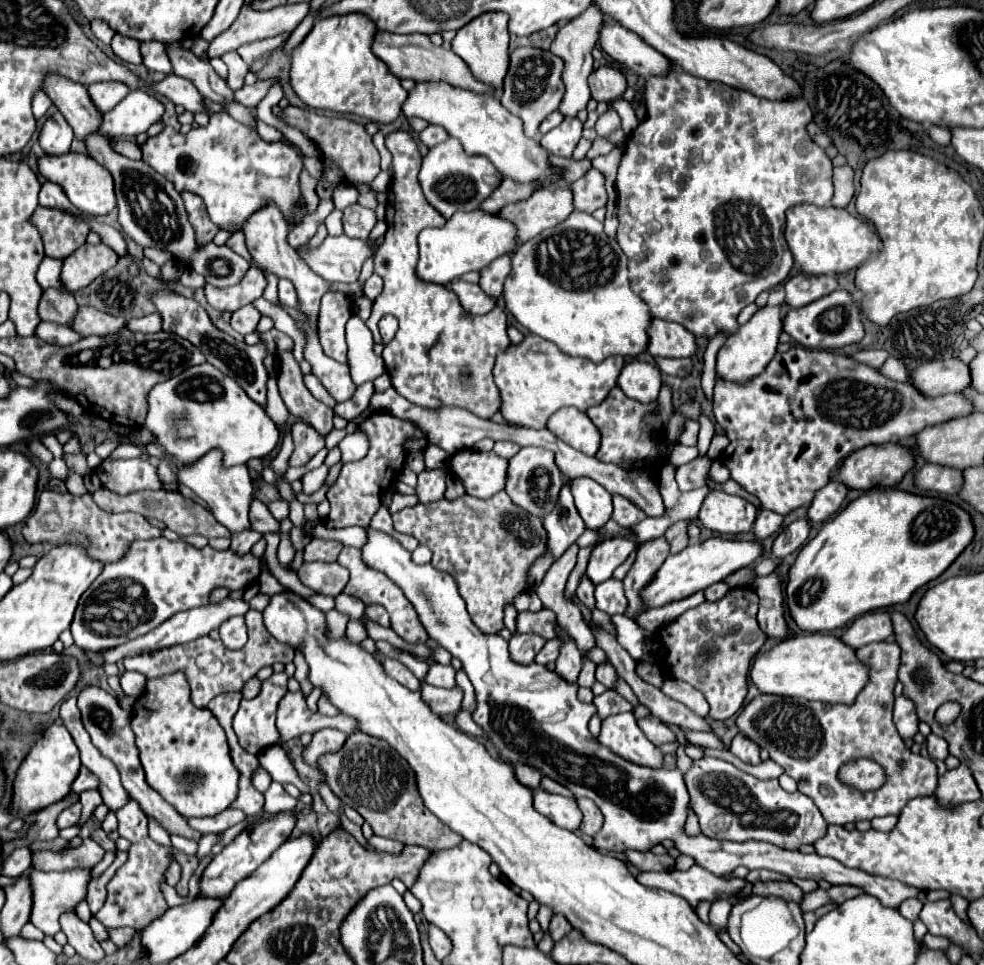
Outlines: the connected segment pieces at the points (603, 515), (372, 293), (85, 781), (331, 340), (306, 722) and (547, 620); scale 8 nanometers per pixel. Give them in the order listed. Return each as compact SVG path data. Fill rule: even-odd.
M591 478L571 480L571 492L575 496L575 506L589 530L603 528L611 518L611 494Z
M371 276L367 282L365 282L365 286L363 286L363 292L365 292L365 296L367 298L371 298L371 300L375 300L377 296L379 296L379 292L381 292L381 288L383 288L383 280L379 278L379 276Z
M81 768L71 788L73 788L73 792L81 794L83 790L89 790L89 788L95 788L95 784L99 784L99 782L95 780L95 774L91 774L91 772L87 770L87 768Z
M329 292L321 300L319 308L319 340L323 352L337 360L347 362L347 344L345 344L345 324L351 316L349 298L341 292Z
M301 690L287 692L287 696L279 702L277 728L279 728L279 732L283 732L283 740L279 740L279 744L285 744L289 738L301 736L305 732L313 734L313 732L327 728L327 726L343 730L345 734L351 734L357 730L357 724L347 716L337 714L333 718L327 718L327 716L311 714Z
M551 610L519 612L519 616L517 616L517 630L519 632L539 634L545 640L551 640L551 638L557 636L557 616Z

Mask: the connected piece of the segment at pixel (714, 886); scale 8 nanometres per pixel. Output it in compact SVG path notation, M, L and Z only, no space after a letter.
M693 864L689 870L681 872L681 870L667 870L667 872L641 872L637 876L639 882L643 882L643 886L649 888L659 888L659 890L667 890L673 892L677 896L683 896L693 908L697 906L697 902L701 900L715 900L717 892L727 892L727 894L735 894L739 888L745 886L745 880L741 878L719 878L713 872L707 872L705 868Z

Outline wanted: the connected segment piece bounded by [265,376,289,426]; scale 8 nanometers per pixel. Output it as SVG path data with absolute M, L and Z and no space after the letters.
M269 376L267 380L267 406L265 406L267 414L271 416L271 420L275 420L277 426L283 426L285 420L287 420L287 406L283 404L279 392L277 392L277 382L275 382L275 376Z

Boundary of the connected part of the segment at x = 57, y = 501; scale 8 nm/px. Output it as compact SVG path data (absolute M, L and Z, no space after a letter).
M45 488L41 492L35 512L27 518L23 526L23 538L29 544L39 544L39 542L81 544L91 560L101 560L101 562L117 560L119 556L123 556L131 540L149 540L157 536L161 536L161 530L147 524L147 520L141 514L135 512L109 514L93 502L91 494L73 496L71 492L61 494L51 488Z

